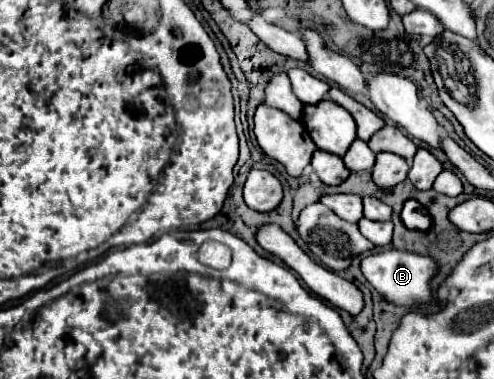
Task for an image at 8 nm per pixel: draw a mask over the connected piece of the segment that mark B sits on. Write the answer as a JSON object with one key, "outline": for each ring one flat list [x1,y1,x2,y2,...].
{"outline":[[383,251,369,255,361,261,363,275,381,295,385,295,385,299,389,299,395,305,407,305,407,307,431,299,429,281,435,275,435,269,437,265,433,263,431,257,421,257,405,251]]}

